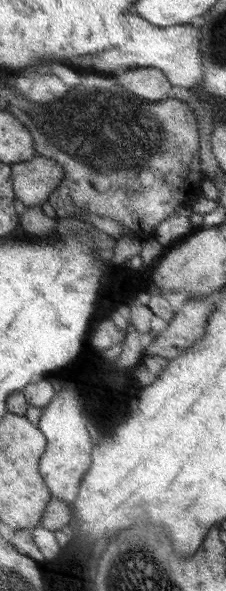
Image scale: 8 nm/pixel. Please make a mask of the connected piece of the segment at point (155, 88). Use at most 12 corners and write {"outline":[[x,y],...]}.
{"outline":[[136,67],[116,77],[144,100],[168,97],[172,84],[160,69]]}

